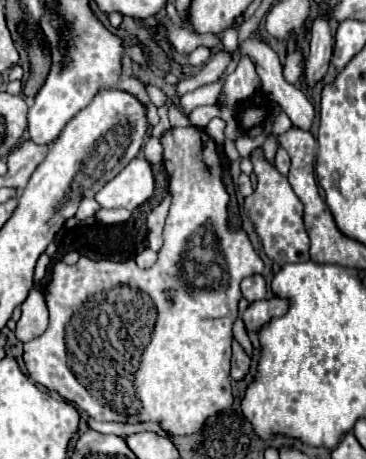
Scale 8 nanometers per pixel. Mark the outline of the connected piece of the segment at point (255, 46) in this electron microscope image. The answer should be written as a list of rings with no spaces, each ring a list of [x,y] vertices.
[[[254,36],[246,38],[240,44],[240,50],[252,60],[262,80],[262,88],[264,92],[268,92],[268,98],[284,108],[296,128],[310,130],[310,124],[314,120],[314,106],[294,84],[288,84],[282,78],[282,64],[276,52],[266,42]]]

